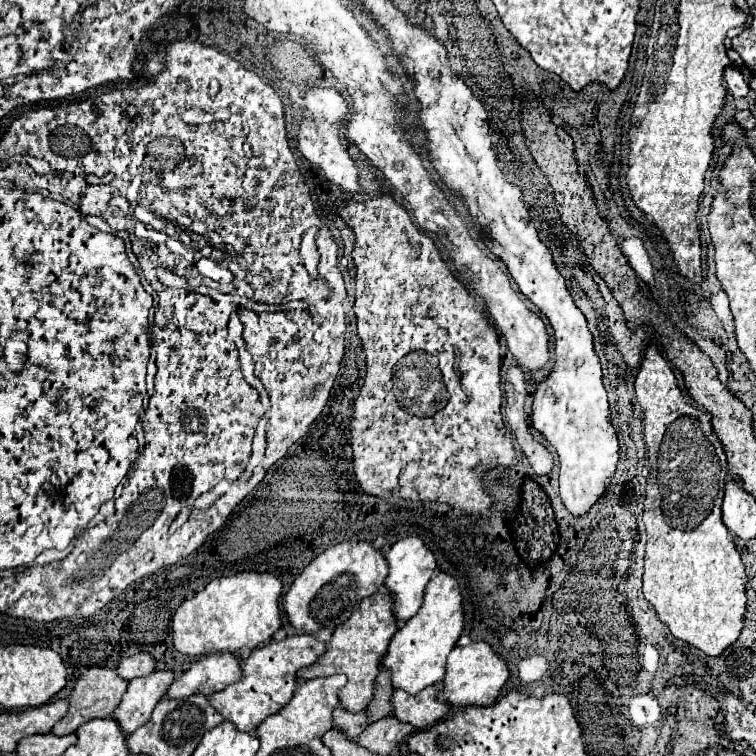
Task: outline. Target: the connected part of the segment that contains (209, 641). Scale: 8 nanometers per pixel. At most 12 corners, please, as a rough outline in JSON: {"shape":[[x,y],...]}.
{"shape":[[216,578],[172,618],[188,656],[254,650],[282,626],[282,582]]}

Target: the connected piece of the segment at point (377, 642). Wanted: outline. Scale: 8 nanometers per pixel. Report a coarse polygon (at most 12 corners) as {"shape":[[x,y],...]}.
{"shape":[[384,588],[336,626],[298,680],[342,672],[340,706],[362,712],[398,624]]}

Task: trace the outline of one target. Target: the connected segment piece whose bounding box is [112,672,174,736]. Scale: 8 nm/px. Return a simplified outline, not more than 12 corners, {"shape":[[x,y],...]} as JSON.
{"shape":[[174,672],[128,684],[112,712],[126,736],[150,720]]}

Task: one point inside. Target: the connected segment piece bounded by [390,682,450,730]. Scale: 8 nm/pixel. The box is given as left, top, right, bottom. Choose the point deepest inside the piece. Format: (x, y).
(422, 710)

